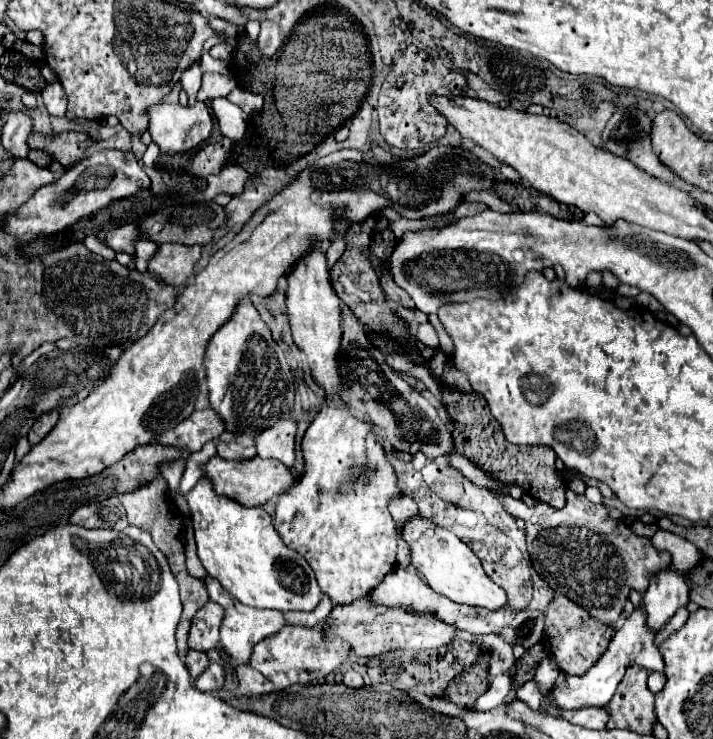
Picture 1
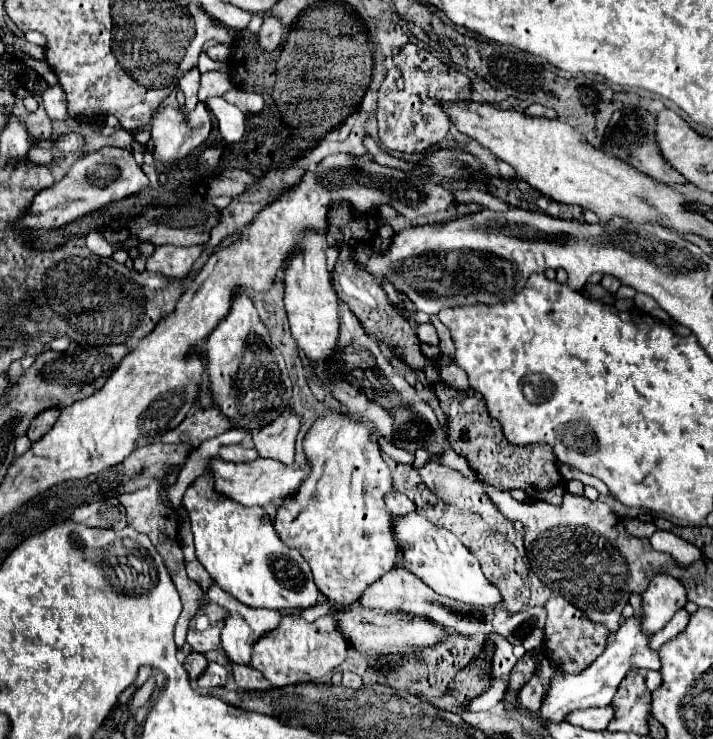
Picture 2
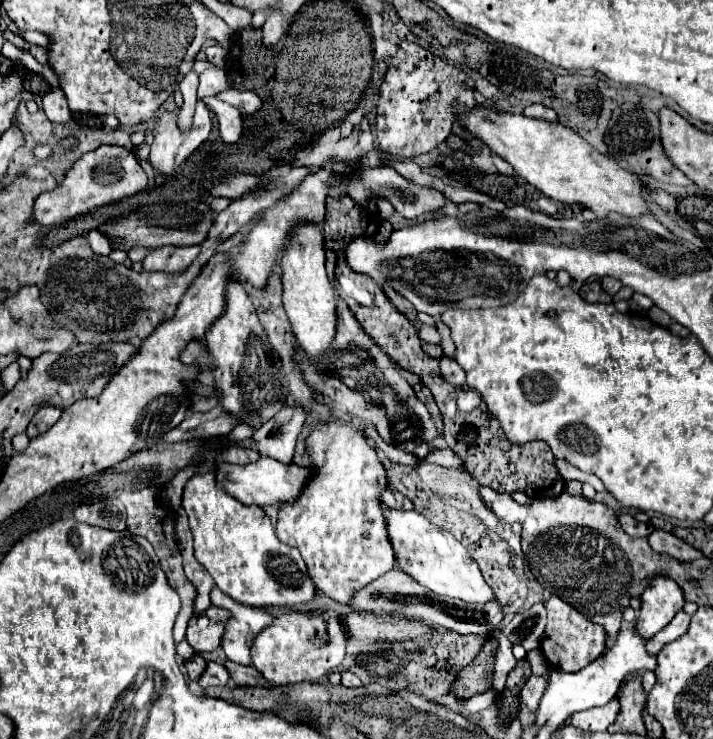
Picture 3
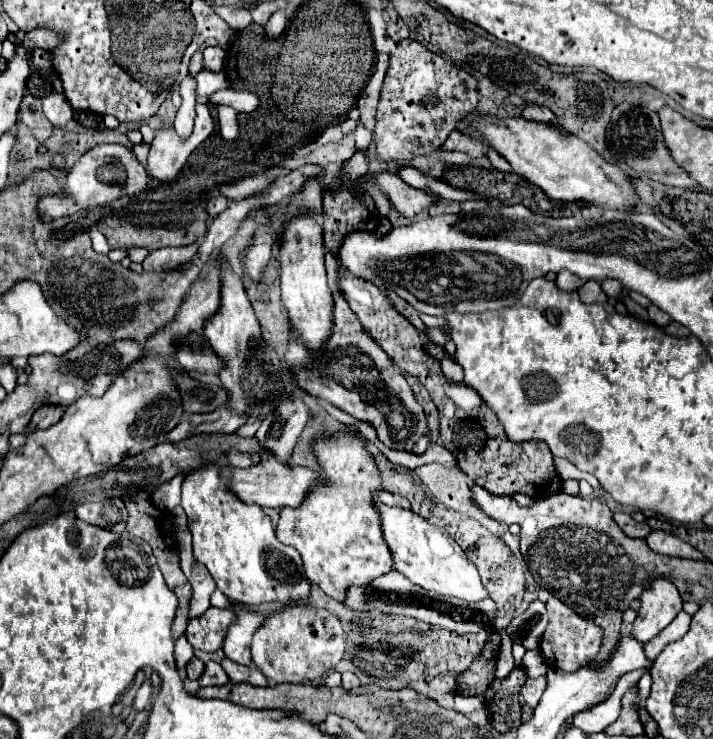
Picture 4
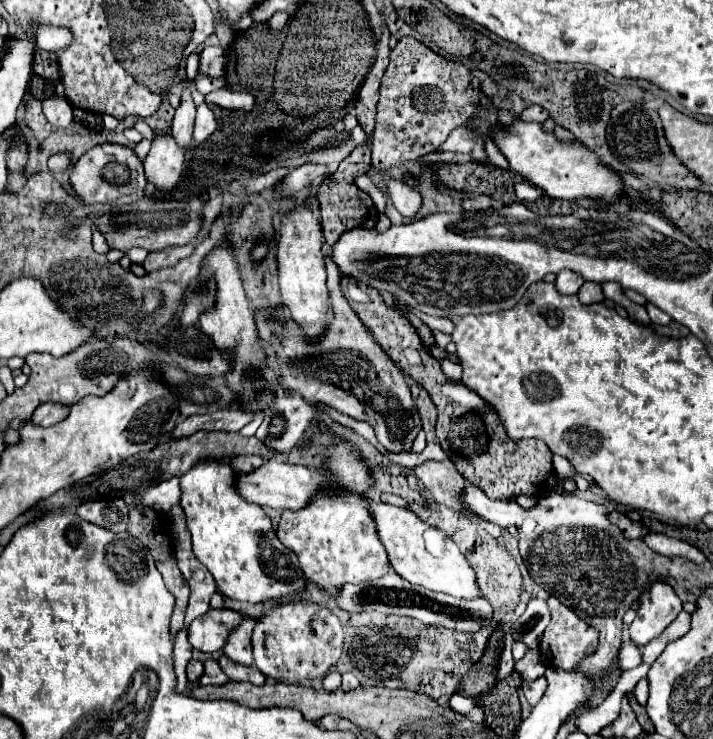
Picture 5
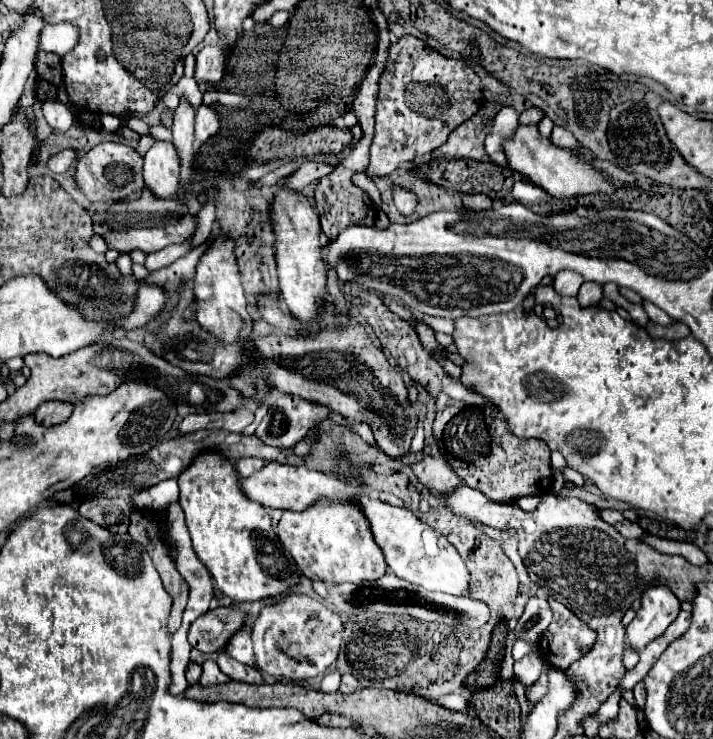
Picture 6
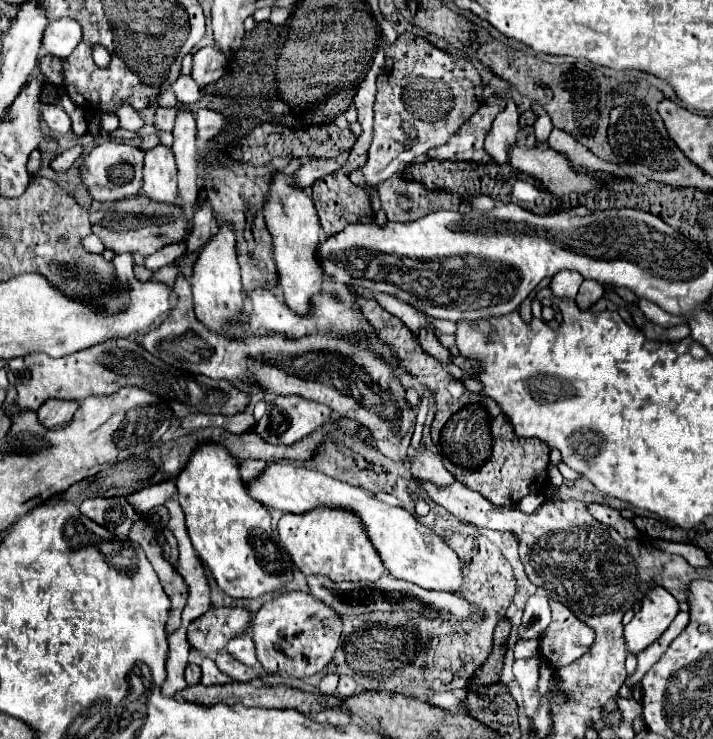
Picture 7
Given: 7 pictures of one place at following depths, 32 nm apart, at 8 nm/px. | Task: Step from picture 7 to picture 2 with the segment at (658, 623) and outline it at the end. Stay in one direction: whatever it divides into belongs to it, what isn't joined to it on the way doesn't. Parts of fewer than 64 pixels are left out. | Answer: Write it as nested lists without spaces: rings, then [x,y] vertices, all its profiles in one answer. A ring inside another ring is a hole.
[[[668,574],[654,576],[646,592],[642,594],[642,614],[640,614],[642,632],[646,636],[654,636],[672,620],[672,616],[680,608],[684,608],[684,604],[686,604],[684,586],[676,578]]]

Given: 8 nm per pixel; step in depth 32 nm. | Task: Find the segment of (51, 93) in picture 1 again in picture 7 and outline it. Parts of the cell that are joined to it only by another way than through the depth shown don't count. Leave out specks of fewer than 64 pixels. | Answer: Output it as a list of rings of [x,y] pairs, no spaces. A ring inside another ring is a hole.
[[[44,106],[42,118],[46,120],[48,128],[54,134],[66,134],[66,132],[70,132],[70,118],[64,112],[62,106]]]

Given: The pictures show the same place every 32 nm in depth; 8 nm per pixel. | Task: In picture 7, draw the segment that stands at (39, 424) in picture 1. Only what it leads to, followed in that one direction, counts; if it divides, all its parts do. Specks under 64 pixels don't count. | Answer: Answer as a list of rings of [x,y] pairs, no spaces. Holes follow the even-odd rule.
[[[48,400],[38,408],[38,420],[44,426],[60,426],[72,420],[78,408],[80,408],[78,400]]]

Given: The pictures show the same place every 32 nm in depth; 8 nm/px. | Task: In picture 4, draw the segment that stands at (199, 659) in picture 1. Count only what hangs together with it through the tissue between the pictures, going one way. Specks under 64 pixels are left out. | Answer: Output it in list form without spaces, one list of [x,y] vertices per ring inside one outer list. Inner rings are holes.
[[[192,658],[188,662],[188,666],[186,666],[186,672],[188,672],[190,680],[198,680],[202,676],[202,672],[204,672],[204,662],[198,660],[198,658]]]

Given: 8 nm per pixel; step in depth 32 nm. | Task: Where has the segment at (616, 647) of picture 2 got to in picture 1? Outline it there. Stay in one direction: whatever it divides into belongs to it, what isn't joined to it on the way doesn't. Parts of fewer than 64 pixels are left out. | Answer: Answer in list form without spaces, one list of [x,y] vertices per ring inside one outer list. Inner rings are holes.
[[[634,610],[632,616],[628,616],[622,624],[620,630],[616,630],[608,650],[600,656],[594,666],[584,672],[582,676],[570,676],[560,672],[554,688],[552,688],[552,702],[548,706],[544,706],[544,712],[550,716],[560,716],[560,710],[578,710],[578,708],[603,707],[608,704],[616,692],[617,686],[623,679],[628,666],[640,666],[640,668],[648,668],[648,670],[662,670],[664,668],[664,660],[658,652],[658,648],[654,646],[654,634],[652,630],[646,628],[646,616],[642,610]]]

